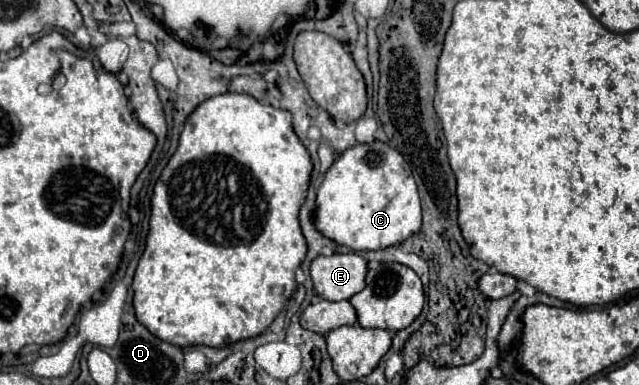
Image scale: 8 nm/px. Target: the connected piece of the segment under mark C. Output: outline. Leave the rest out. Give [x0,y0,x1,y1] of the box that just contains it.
[316,141,420,251]

